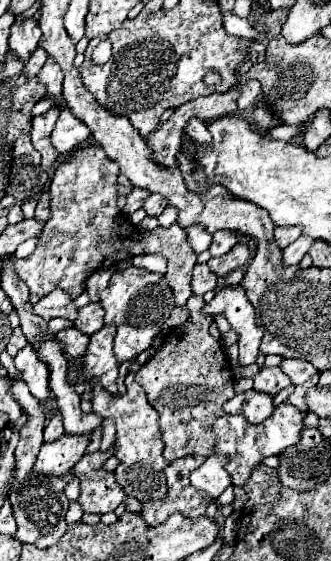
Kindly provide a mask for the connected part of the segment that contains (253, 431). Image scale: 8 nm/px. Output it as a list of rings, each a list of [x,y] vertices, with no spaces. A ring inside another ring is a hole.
[[[284,403],[280,407],[274,409],[274,413],[268,417],[268,421],[260,423],[260,425],[250,425],[244,423],[244,419],[240,415],[222,415],[216,421],[216,449],[214,453],[224,453],[228,455],[228,473],[232,477],[232,485],[246,485],[248,475],[252,473],[252,467],[260,465],[260,461],[268,455],[280,455],[280,451],[284,451],[286,447],[294,445],[296,439],[300,439],[300,431],[304,429],[304,415],[300,409]]]

